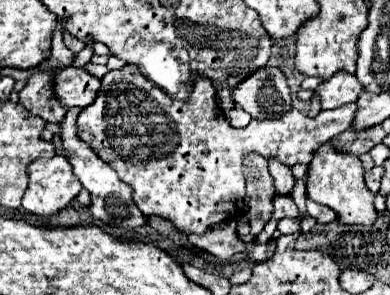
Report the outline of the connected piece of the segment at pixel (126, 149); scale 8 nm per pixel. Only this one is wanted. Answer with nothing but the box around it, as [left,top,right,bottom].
[76,65,356,235]

